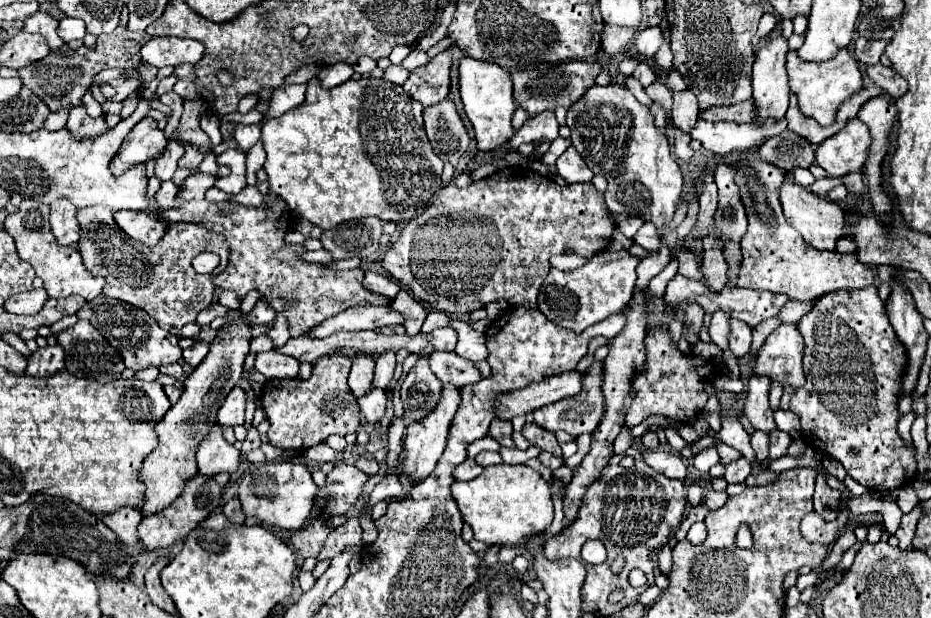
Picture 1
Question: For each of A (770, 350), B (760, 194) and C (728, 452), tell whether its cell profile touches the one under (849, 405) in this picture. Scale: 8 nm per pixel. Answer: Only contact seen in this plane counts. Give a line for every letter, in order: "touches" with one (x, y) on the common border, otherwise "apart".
A: touches (801, 361)
B: touches (846, 289)
C: apart

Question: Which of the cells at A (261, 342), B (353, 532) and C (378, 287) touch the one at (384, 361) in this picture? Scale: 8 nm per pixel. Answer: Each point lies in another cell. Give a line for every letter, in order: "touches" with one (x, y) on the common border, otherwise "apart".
A: apart
B: apart
C: apart

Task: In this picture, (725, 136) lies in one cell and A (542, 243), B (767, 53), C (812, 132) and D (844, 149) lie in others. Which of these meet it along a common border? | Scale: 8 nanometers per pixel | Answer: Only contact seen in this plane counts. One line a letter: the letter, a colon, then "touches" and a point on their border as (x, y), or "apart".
A: apart
B: touches (767, 118)
C: touches (787, 122)
D: apart

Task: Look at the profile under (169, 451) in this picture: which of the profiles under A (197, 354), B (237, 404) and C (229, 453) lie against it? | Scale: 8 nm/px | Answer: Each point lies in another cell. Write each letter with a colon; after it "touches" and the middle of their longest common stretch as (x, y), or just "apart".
A: touches (202, 359)
B: touches (223, 402)
C: touches (198, 447)

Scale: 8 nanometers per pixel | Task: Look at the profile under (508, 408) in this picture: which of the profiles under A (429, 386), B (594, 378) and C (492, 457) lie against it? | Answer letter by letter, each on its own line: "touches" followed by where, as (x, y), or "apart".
A: apart
B: touches (561, 398)
C: apart

